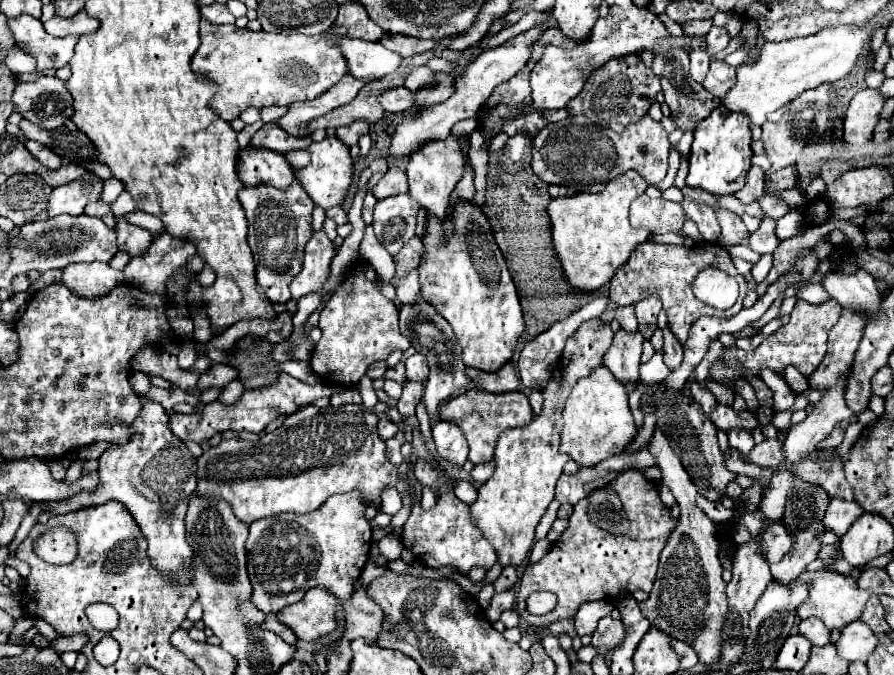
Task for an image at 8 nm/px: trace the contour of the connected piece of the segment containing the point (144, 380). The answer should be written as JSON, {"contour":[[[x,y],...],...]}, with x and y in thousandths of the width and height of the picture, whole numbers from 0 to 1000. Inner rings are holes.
{"contour":[[[155,550],[145,551],[144,566],[149,578],[157,585],[161,585],[170,572],[167,557]]]}

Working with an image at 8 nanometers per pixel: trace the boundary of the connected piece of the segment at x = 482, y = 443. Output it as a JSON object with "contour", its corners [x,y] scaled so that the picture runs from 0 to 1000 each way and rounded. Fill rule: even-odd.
{"contour":[[[526,576],[519,585],[512,585],[510,591],[499,594],[490,612],[492,612],[492,621],[503,624],[517,636],[517,641],[526,659],[526,683],[530,689],[544,686],[553,677],[553,662],[555,662],[555,653],[562,639],[575,636],[575,633],[586,633],[597,618],[588,582],[577,579],[577,582],[553,585],[553,582],[544,582],[539,576]]]}

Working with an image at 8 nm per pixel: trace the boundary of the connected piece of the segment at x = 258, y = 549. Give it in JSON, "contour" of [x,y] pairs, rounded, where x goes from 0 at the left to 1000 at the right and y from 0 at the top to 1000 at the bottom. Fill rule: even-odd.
{"contour":[[[385,730],[385,733],[371,733],[367,742],[340,763],[329,760],[315,760],[309,766],[295,766],[280,778],[280,796],[275,801],[275,825],[277,825],[277,855],[282,864],[282,893],[293,908],[309,908],[320,896],[327,896],[329,890],[336,890],[345,873],[362,870],[367,879],[374,879],[380,890],[389,887],[394,881],[394,864],[403,855],[412,819],[414,819],[414,796],[416,781],[412,769],[407,766],[407,757],[414,751],[407,742],[403,742],[403,730]]]}

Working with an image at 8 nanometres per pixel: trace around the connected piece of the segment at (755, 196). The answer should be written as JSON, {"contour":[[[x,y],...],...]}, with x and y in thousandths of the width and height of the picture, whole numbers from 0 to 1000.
{"contour":[[[843,244],[837,253],[834,274],[828,283],[823,283],[823,292],[830,301],[841,301],[841,298],[848,298],[852,289],[855,289],[855,253]]]}

